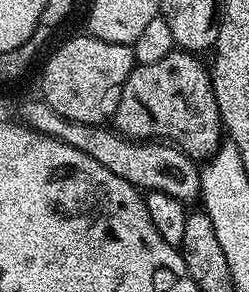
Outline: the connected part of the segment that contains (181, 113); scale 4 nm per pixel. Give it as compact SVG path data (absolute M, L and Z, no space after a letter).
M176 48L172 54L162 60L156 60L153 64L136 65L125 80L125 84L119 89L119 103L115 105L113 115L114 129L124 138L158 140L177 146L196 160L210 158L219 149L225 131L223 121L219 119L210 69L206 65L203 67L203 62L199 58L202 57Z

